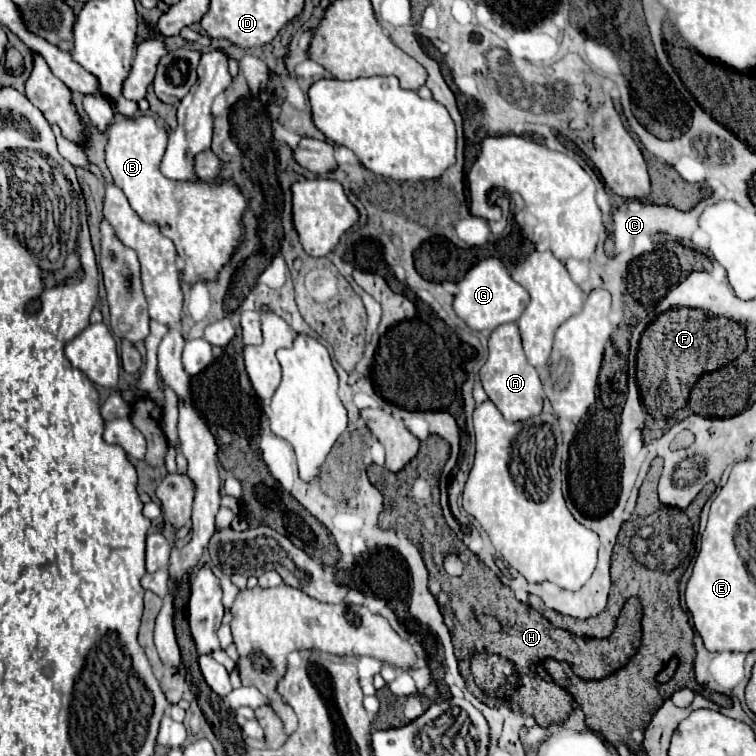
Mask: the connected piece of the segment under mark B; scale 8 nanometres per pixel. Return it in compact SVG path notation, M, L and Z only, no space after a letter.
M150 114L142 116L132 116L132 118L116 118L112 122L112 128L108 132L108 144L106 144L106 166L112 174L114 184L126 194L132 210L148 224L156 224L160 232L170 238L176 246L178 260L180 260L180 278L186 284L196 284L196 282L214 282L220 274L220 270L230 262L230 258L236 254L236 250L242 244L242 234L244 234L244 224L242 216L246 212L246 196L242 188L238 188L232 180L222 178L222 160L216 156L212 148L200 152L194 158L194 172L198 176L196 182L176 182L168 180L160 172L160 162L164 158L168 144L168 130L158 124L158 120Z

